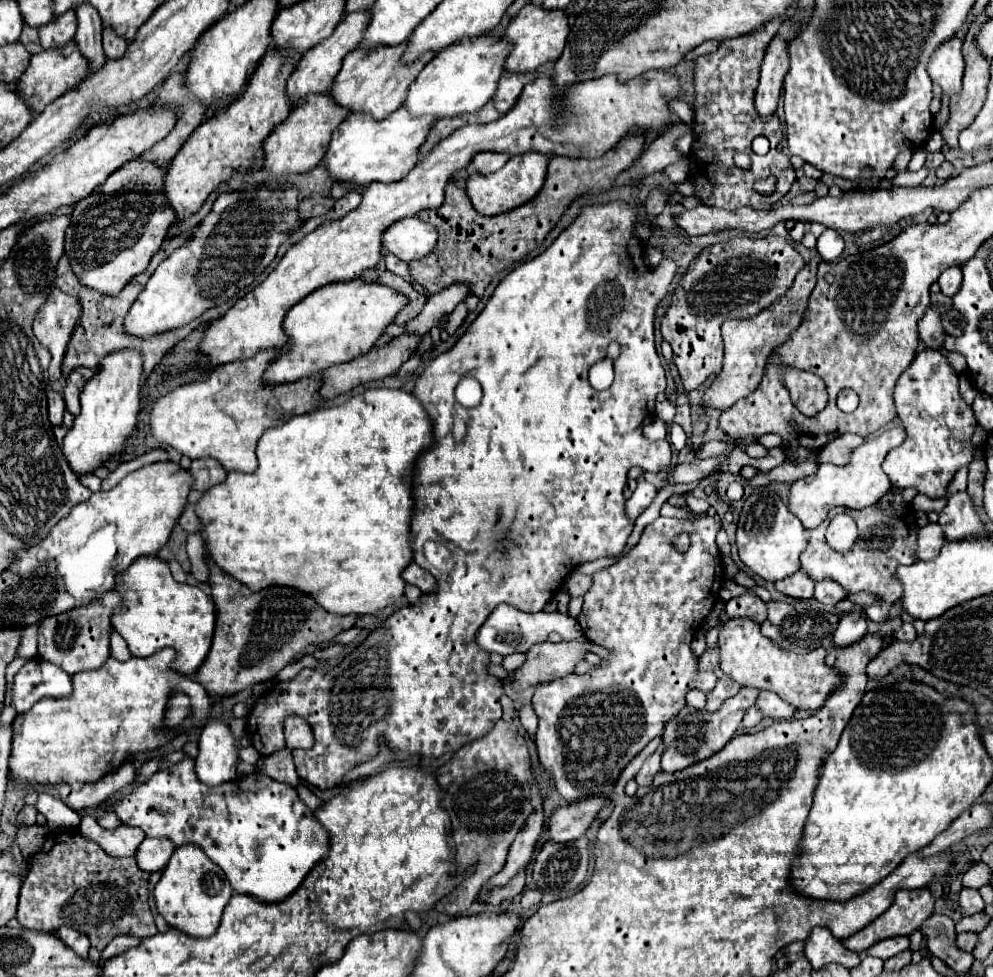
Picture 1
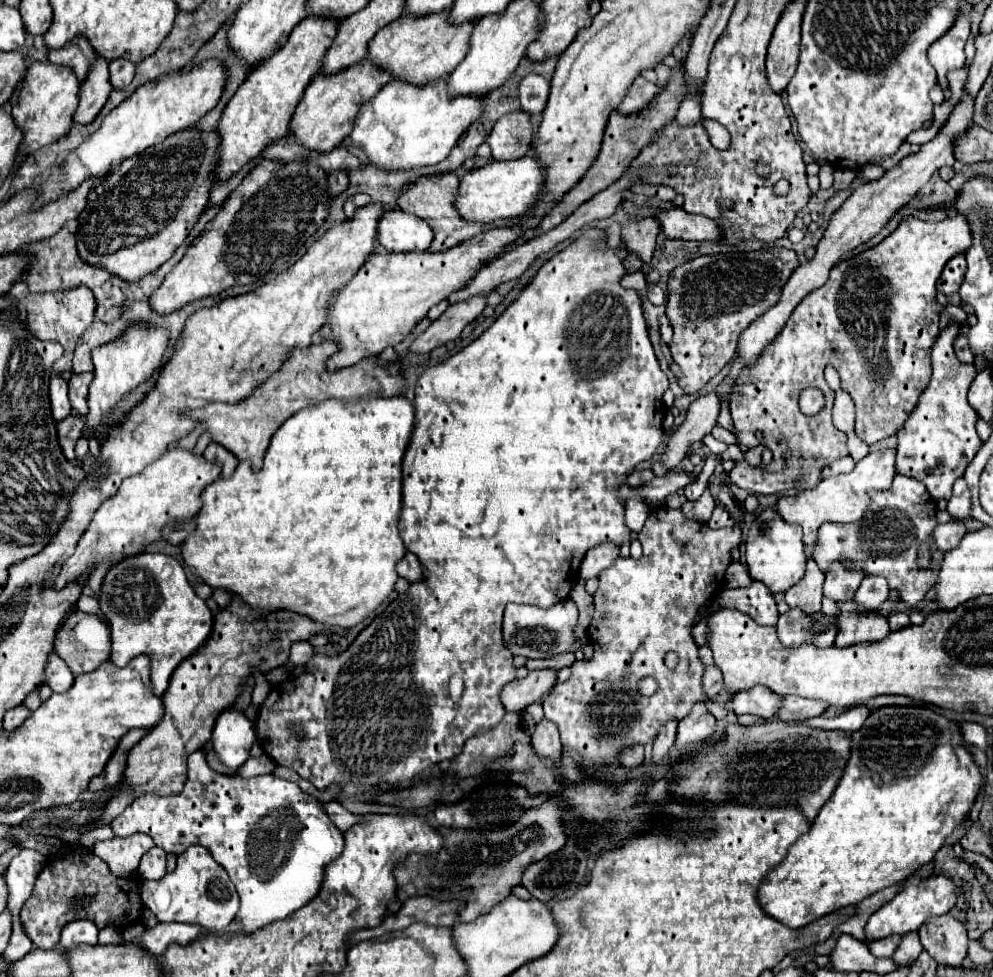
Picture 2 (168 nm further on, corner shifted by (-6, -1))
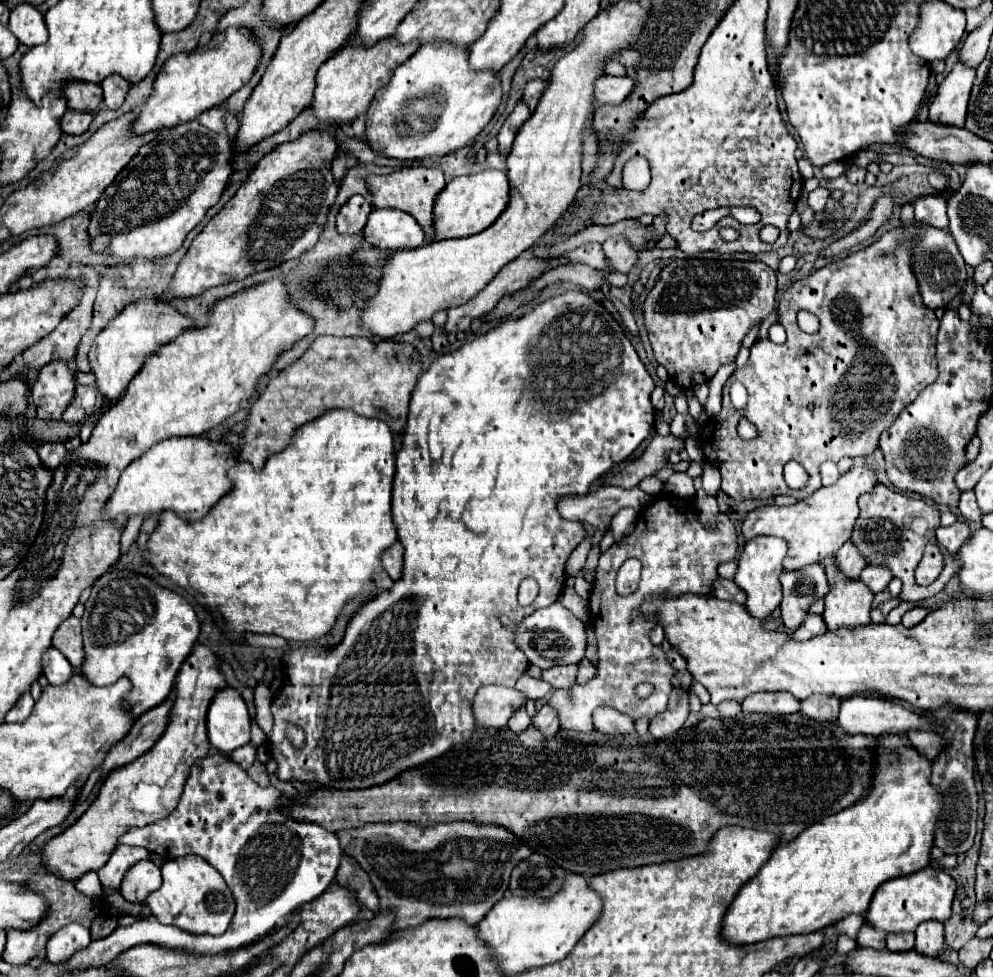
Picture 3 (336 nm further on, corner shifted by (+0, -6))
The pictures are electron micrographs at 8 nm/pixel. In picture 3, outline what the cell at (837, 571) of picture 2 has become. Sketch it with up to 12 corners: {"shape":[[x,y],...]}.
{"shape":[[851,541],[835,553],[837,569],[859,579],[867,561]]}

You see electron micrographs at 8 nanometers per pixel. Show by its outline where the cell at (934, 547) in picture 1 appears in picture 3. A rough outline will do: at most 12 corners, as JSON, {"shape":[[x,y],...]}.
{"shape":[[957,521],[937,529],[937,541],[949,553],[957,553],[969,539],[969,525]]}

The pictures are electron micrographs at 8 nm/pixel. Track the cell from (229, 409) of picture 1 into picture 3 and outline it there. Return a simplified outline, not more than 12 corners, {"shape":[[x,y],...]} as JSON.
{"shape":[[317,337],[243,419],[237,461],[261,471],[327,409],[397,419],[411,343]]}

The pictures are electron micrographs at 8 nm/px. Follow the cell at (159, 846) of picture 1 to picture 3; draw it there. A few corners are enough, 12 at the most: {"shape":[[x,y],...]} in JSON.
{"shape":[[151,859],[125,875],[121,895],[143,903],[161,887],[161,871]]}

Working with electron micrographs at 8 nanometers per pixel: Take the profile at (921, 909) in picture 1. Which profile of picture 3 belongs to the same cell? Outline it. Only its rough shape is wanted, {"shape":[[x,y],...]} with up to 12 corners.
{"shape":[[925,867],[883,883],[865,921],[913,933],[951,915],[955,881]]}

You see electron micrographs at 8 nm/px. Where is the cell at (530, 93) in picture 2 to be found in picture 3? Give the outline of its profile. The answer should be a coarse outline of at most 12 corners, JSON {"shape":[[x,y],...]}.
{"shape":[[531,79],[525,85],[523,101],[535,111],[545,89],[543,79]]}

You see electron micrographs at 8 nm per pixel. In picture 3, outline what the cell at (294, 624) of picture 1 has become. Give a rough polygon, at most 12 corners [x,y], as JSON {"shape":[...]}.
{"shape":[[207,645],[175,679],[165,733],[109,773],[43,849],[63,879],[97,871],[123,829],[169,815],[209,753],[207,709],[227,681]]}

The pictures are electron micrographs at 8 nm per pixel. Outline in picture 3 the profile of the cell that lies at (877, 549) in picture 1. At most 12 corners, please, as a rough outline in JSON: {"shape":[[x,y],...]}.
{"shape":[[881,485],[861,495],[851,541],[903,581],[901,601],[935,597],[959,569],[945,551],[933,585],[913,571],[941,513]]}

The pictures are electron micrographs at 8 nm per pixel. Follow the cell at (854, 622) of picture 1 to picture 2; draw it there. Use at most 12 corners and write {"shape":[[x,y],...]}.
{"shape":[[863,578],[855,602],[877,612],[889,596],[887,580]]}

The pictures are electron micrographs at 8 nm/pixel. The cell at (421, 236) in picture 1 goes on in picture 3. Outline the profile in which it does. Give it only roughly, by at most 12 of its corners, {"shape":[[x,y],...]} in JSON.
{"shape":[[373,209],[363,229],[377,249],[425,245],[419,223],[397,209]]}

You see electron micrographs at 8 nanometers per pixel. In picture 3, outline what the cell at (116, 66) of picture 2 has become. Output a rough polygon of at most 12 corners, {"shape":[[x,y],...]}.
{"shape":[[121,75],[101,81],[103,103],[119,109],[131,85]]}

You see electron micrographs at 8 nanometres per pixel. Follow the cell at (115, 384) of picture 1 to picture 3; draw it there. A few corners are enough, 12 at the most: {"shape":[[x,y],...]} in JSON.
{"shape":[[161,299],[125,307],[93,341],[103,399],[193,321]]}

